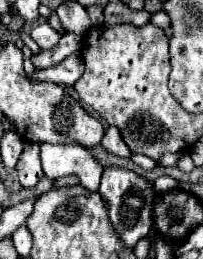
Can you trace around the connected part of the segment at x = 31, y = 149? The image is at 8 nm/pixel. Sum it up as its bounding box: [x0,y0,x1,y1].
[17,142,43,188]

